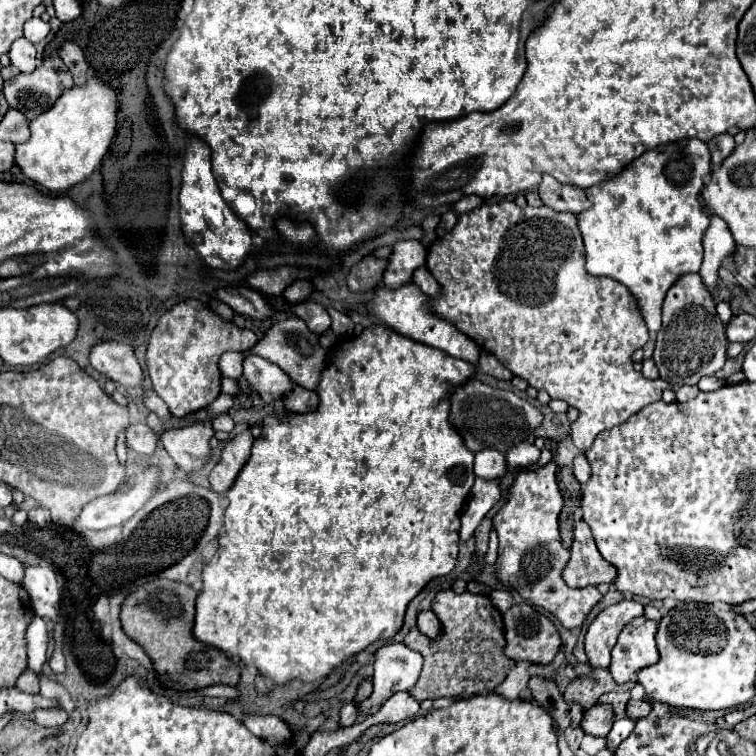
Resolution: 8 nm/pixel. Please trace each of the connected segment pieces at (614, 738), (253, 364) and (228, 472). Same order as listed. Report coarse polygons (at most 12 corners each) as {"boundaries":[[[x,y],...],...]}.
{"boundaries":[[[637,719],[615,721],[607,735],[607,747],[615,753],[617,745],[633,731]],[[245,357],[243,377],[263,403],[283,399],[293,381],[275,363]],[[249,429],[225,443],[209,473],[213,491],[225,493],[251,455]]]}

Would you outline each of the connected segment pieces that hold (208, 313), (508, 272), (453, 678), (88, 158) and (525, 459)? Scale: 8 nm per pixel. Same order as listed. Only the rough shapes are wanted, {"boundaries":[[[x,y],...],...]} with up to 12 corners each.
{"boundaries":[[[187,299],[159,317],[145,365],[175,417],[219,397],[219,357],[257,335]],[[501,201],[429,245],[453,323],[579,409],[581,453],[659,401],[647,325],[575,215]],[[443,589],[443,627],[405,645],[425,659],[417,701],[495,689],[515,661],[491,597]],[[91,75],[31,121],[21,173],[67,191],[99,167],[117,93]],[[521,443],[507,453],[509,465],[535,465],[541,451]]]}

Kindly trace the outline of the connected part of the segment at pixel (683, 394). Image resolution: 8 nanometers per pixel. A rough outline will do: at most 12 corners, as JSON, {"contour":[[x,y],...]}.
{"contour":[[683,385],[675,390],[676,400],[687,402],[698,395],[695,386]]}

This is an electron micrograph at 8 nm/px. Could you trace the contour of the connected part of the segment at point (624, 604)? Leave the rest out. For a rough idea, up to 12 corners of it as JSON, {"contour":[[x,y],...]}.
{"contour":[[633,599],[605,607],[589,625],[591,667],[607,667],[617,633],[641,617]]}

